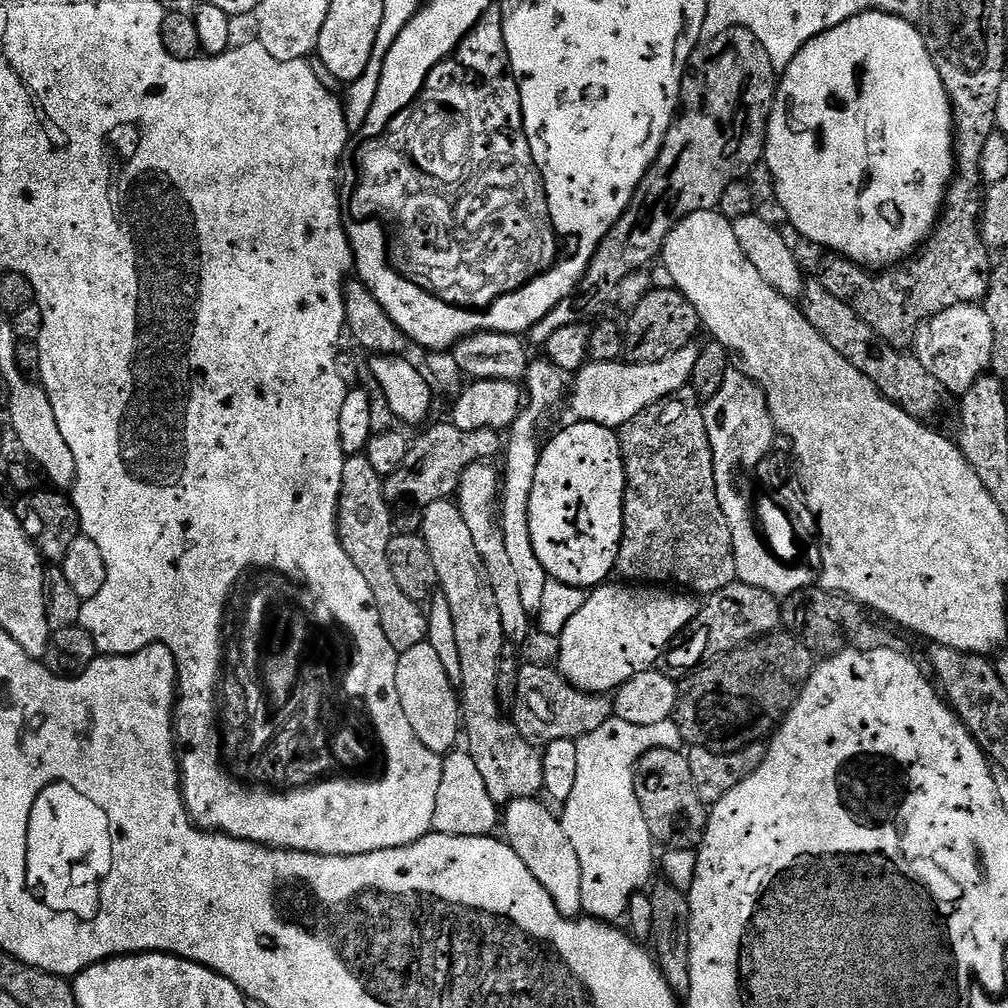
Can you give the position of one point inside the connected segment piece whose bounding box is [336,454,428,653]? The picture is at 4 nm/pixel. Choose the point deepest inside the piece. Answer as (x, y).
(364, 523)

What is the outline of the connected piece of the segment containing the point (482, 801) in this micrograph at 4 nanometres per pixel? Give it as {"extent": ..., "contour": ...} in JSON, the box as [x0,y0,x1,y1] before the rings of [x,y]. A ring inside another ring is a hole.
{"extent":[434,750,498,836],"contour":[[[453,750],[443,757],[442,783],[438,786],[438,802],[434,802],[435,831],[451,836],[490,836],[498,828],[498,806],[482,782],[482,773],[474,766],[467,750]]]}

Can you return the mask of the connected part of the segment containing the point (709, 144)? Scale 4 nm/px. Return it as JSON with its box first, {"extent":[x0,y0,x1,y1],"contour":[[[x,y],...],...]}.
{"extent":[526,27,778,346],"contour":[[[741,27],[726,30],[712,40],[704,40],[701,45],[701,48],[696,46],[691,49],[680,87],[680,107],[664,139],[664,149],[645,174],[622,219],[600,243],[592,259],[592,265],[588,267],[584,279],[580,281],[574,299],[558,302],[558,306],[554,306],[554,310],[550,310],[550,314],[546,314],[542,322],[535,324],[526,333],[529,345],[542,346],[550,338],[550,334],[562,330],[562,326],[587,321],[587,316],[599,317],[600,307],[611,296],[613,299],[619,293],[622,282],[626,282],[630,274],[647,269],[649,267],[647,264],[655,256],[657,259],[663,253],[665,238],[686,217],[719,209],[720,199],[726,188],[731,183],[743,181],[752,173],[752,167],[763,161],[764,144],[768,140],[768,119],[772,113],[772,103],[776,100],[778,83],[778,70],[770,62],[766,46],[762,46],[762,42],[758,42],[758,38],[750,34],[750,30]]]}

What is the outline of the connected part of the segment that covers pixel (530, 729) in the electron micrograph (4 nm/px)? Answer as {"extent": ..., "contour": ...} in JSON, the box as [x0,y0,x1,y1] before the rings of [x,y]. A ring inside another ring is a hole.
{"extent":[510,662,614,746],"contour":[[[524,662],[518,674],[516,703],[511,705],[510,712],[511,723],[526,742],[545,746],[559,739],[577,741],[586,734],[594,734],[602,722],[613,719],[614,704],[607,695],[573,688],[555,667]]]}

